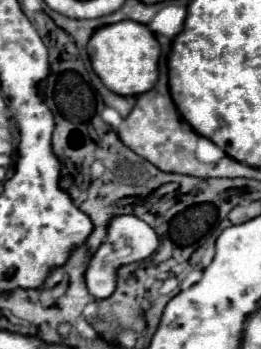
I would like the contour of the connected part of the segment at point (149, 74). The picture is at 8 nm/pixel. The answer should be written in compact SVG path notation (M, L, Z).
M123 20L123 22L115 22L115 24L107 24L99 28L91 36L87 44L87 52L89 52L95 74L115 94L121 94L121 96L143 94L151 90L159 78L157 62L159 62L161 46L155 34L141 22Z

